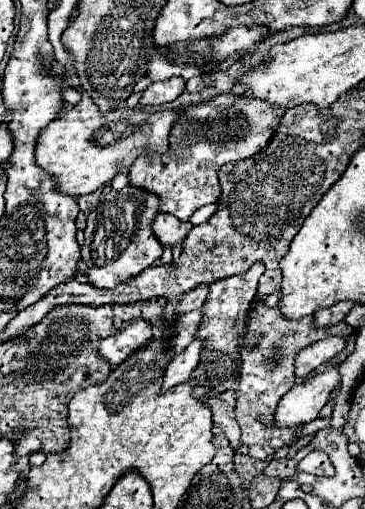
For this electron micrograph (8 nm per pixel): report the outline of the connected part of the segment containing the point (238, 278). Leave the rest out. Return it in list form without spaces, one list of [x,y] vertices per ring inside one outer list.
[[[254,264],[248,272],[222,278],[220,282],[214,282],[208,292],[208,300],[204,302],[204,318],[196,332],[196,338],[208,340],[200,364],[194,370],[194,378],[200,382],[200,386],[206,388],[206,392],[224,392],[234,390],[240,376],[240,348],[238,348],[238,336],[244,332],[246,324],[246,312],[256,296],[256,284],[262,276],[262,266]]]

